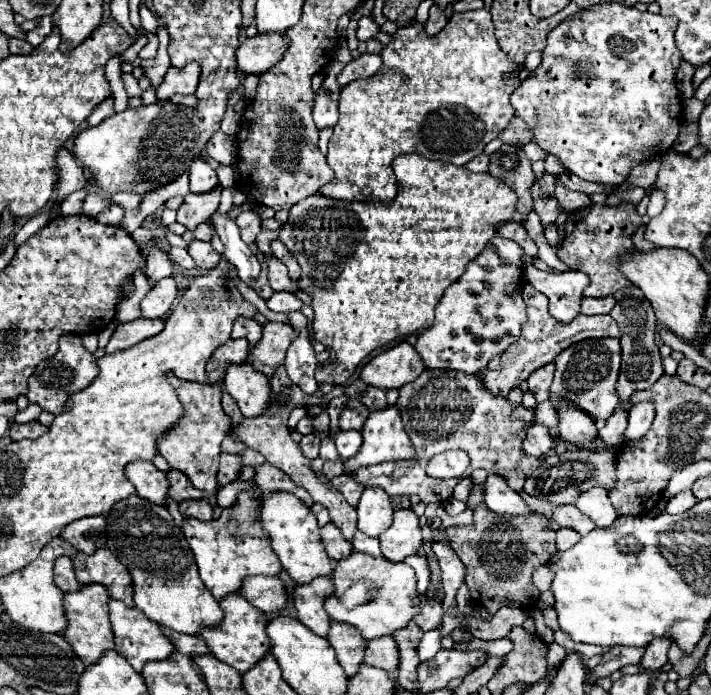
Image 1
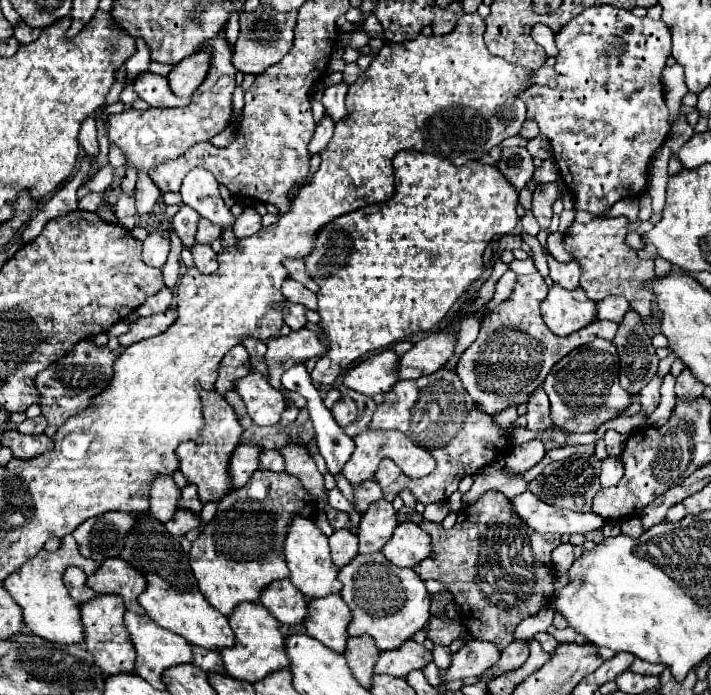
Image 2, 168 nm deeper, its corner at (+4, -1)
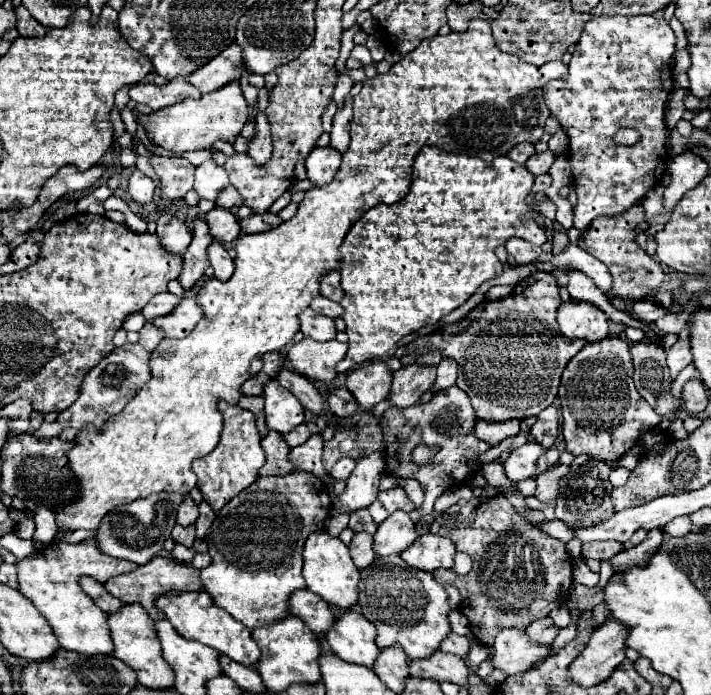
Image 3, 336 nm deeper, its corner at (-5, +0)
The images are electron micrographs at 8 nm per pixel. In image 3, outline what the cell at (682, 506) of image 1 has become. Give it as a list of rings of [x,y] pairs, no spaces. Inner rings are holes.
[[[677,517],[669,521],[669,525],[663,527],[665,537],[685,537],[691,531],[691,521],[689,517]]]

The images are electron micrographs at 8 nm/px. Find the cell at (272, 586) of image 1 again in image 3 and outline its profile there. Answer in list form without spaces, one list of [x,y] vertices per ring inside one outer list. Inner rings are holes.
[[[301,589],[291,595],[291,613],[303,619],[303,623],[315,633],[327,633],[333,627],[333,609],[309,589]]]

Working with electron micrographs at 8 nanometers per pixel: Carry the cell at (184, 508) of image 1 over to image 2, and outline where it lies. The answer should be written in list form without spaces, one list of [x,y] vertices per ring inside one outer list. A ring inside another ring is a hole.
[[[178,508],[174,512],[174,518],[166,522],[166,530],[174,536],[182,536],[182,534],[186,534],[188,530],[192,530],[196,526],[200,526],[200,516],[186,510],[186,508]]]

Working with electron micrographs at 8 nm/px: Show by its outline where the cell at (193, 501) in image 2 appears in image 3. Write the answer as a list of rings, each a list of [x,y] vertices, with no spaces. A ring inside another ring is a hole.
[[[201,501],[201,505],[199,505],[199,519],[197,519],[197,537],[199,539],[203,539],[205,537],[205,533],[207,533],[207,529],[211,527],[211,523],[213,523],[213,517],[215,517],[215,511],[205,503],[205,501]]]

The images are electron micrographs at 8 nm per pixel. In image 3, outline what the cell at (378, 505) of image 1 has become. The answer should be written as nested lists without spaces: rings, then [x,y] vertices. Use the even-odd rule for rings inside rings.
[[[395,511],[389,519],[385,519],[377,527],[373,549],[379,557],[387,557],[405,551],[415,539],[417,539],[417,531],[409,515],[405,511]]]

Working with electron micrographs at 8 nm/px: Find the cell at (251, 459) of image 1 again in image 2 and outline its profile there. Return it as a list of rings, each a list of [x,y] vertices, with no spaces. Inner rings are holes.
[[[262,450],[260,452],[260,468],[266,468],[266,470],[284,470],[284,462],[282,462],[282,456],[276,452],[276,450]]]

